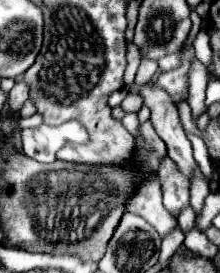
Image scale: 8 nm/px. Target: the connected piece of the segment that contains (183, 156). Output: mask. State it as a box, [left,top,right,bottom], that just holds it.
[130,82,196,180]

